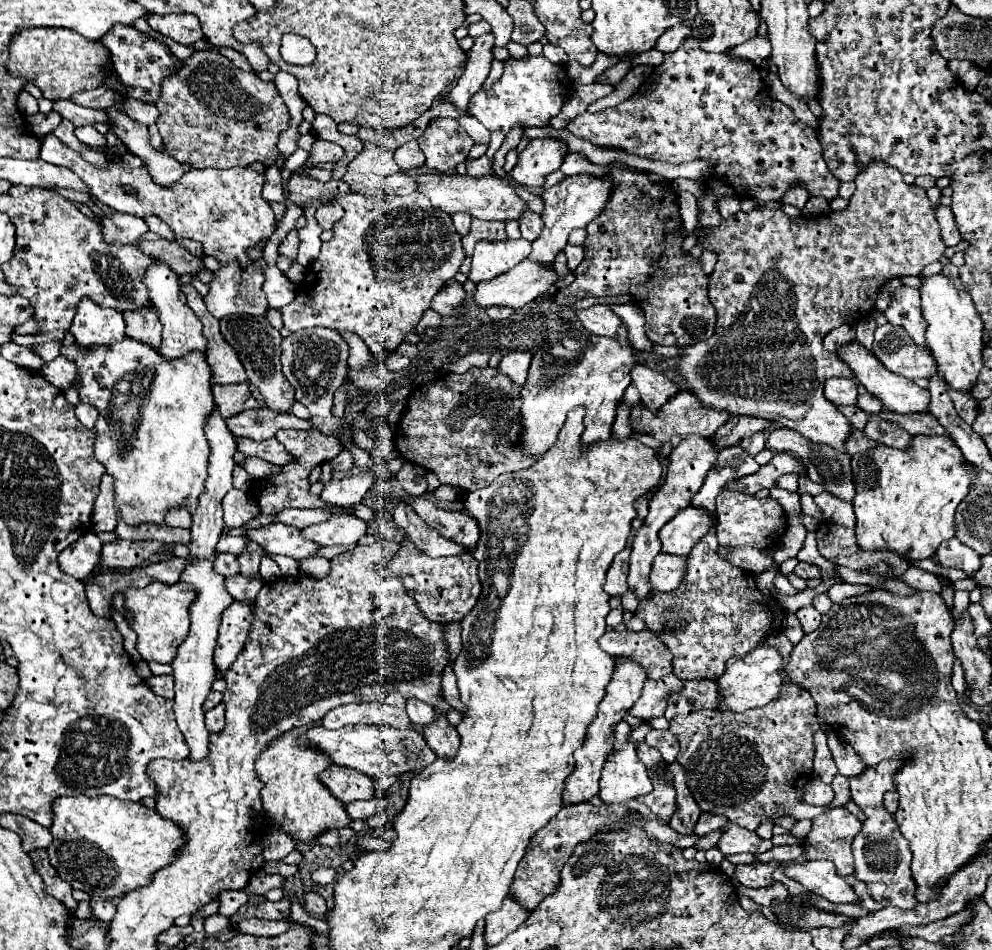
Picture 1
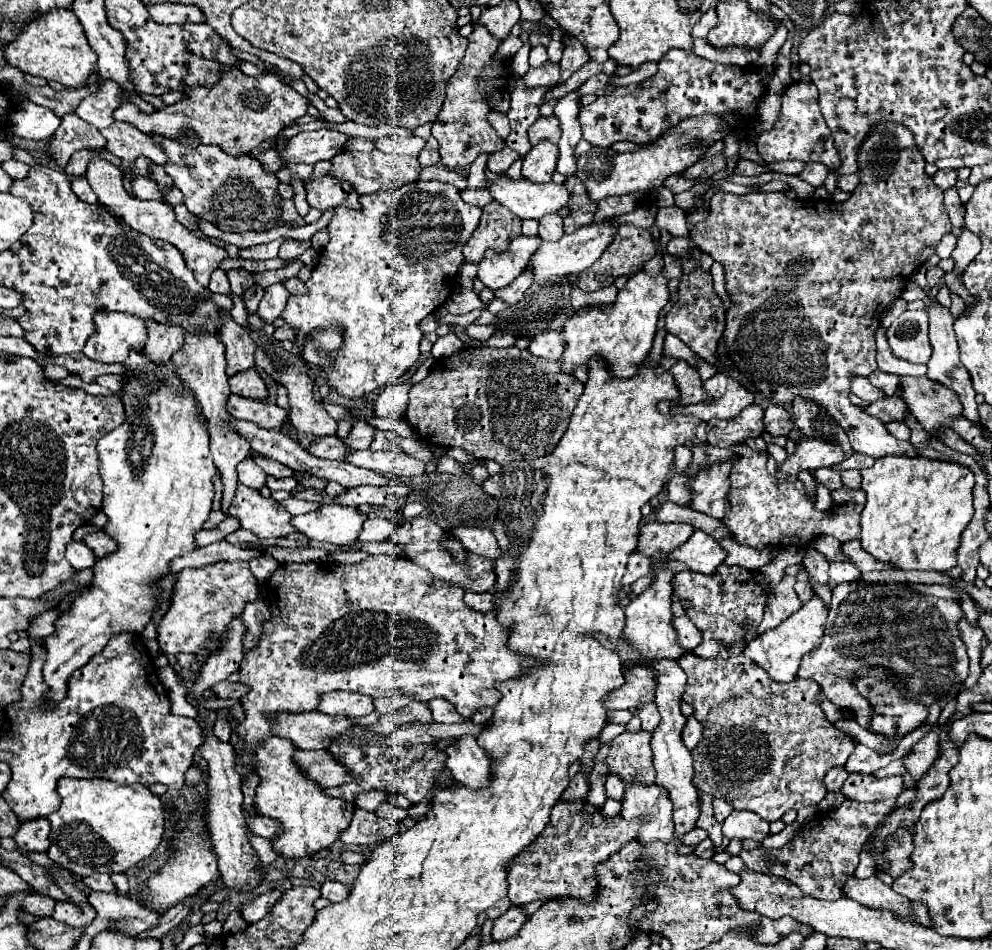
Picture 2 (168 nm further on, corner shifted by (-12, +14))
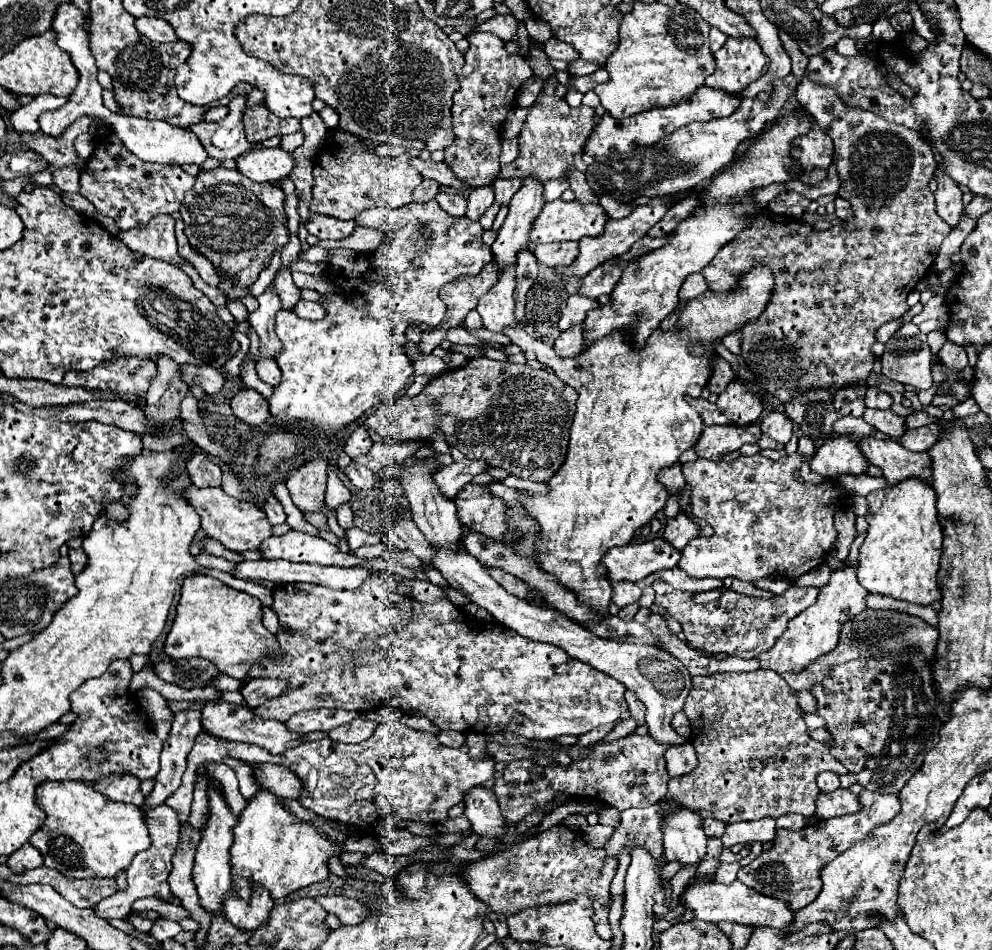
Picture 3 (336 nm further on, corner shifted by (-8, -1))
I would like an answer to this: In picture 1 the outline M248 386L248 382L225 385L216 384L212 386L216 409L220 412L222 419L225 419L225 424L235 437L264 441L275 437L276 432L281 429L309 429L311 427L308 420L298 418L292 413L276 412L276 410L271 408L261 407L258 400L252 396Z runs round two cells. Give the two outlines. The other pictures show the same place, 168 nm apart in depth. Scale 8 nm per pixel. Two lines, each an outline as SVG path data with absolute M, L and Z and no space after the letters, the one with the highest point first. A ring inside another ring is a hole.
M248 382L212 386L214 403L222 419L240 414L244 410L261 407L258 400L252 396L248 386Z
M268 407L244 410L225 419L225 424L235 437L264 441L273 438L281 429L309 429L308 420L292 413L276 412Z

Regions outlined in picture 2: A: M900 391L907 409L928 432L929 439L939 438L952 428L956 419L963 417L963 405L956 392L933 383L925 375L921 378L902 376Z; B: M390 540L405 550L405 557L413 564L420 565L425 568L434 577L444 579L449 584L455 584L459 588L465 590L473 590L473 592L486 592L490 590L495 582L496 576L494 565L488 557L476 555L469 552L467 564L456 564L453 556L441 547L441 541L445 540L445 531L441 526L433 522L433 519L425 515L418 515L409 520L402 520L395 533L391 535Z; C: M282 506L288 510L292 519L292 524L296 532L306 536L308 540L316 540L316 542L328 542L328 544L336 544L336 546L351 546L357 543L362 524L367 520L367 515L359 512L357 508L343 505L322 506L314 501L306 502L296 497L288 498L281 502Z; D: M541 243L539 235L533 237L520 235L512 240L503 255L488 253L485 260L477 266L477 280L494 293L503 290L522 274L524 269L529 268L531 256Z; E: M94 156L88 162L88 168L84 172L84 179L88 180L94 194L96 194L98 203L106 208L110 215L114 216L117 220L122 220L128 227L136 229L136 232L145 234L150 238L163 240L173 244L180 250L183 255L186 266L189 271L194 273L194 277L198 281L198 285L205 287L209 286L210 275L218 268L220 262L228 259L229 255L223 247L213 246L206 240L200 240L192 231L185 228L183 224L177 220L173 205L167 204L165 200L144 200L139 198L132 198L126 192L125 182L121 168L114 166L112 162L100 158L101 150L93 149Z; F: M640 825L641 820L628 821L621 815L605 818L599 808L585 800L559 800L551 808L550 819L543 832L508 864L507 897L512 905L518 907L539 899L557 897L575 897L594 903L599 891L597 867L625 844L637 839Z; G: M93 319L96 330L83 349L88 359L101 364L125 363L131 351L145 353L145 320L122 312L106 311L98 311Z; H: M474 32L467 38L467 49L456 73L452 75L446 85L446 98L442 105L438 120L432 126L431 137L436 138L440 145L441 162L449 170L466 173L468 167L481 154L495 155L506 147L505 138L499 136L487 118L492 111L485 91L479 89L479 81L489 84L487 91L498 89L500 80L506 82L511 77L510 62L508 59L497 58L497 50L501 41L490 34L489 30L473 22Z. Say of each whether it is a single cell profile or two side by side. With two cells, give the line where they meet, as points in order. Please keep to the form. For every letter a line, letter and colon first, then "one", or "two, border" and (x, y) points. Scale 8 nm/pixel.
A: one
B: one
C: two, border (322, 507), (297, 514), (293, 517)
D: one
E: one
F: one
G: one
H: one

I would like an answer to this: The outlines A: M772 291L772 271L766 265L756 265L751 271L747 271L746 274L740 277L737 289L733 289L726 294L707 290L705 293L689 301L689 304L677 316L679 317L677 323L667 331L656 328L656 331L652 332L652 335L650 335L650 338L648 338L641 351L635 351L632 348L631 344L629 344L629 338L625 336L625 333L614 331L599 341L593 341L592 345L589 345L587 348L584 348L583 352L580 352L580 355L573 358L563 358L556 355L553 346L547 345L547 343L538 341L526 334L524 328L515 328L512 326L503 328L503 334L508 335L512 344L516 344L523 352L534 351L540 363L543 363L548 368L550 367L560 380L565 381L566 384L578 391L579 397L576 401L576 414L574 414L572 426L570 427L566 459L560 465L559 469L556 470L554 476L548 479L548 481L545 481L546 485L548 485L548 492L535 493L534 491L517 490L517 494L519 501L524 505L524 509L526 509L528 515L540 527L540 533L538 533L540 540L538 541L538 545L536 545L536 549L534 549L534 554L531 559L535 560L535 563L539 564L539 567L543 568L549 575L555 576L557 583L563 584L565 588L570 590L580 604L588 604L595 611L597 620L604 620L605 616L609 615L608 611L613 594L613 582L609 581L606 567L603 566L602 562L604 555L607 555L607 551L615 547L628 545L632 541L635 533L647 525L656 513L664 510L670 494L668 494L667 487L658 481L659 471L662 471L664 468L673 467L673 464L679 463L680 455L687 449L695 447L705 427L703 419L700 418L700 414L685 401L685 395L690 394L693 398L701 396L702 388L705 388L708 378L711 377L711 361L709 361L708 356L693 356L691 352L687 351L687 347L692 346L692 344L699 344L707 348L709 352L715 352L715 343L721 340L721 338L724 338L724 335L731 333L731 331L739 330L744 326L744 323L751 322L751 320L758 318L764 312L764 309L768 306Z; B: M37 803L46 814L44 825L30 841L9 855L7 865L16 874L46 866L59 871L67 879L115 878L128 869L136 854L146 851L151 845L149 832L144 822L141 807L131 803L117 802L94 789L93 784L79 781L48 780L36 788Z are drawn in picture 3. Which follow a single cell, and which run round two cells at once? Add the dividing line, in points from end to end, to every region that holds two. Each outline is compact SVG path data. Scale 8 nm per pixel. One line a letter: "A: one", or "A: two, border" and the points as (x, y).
A: one
B: two, border (29, 841), (41, 854), (43, 865)

